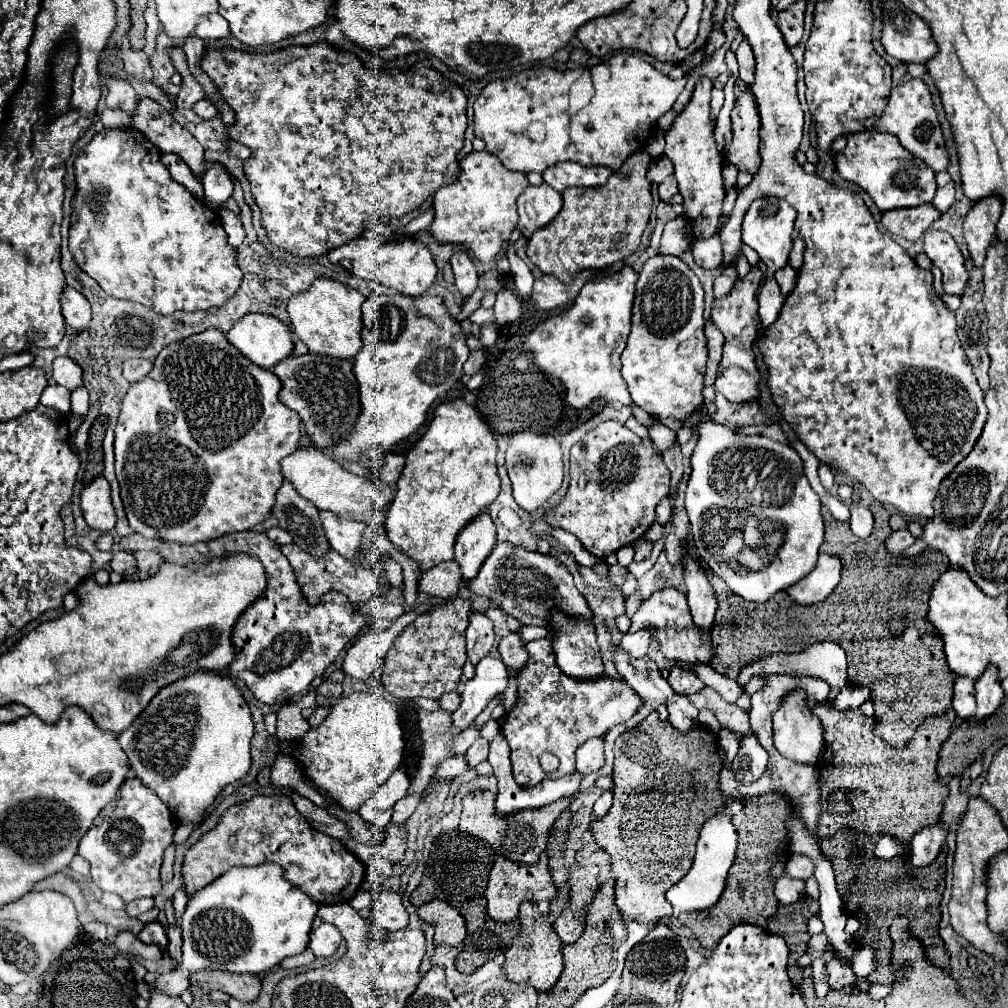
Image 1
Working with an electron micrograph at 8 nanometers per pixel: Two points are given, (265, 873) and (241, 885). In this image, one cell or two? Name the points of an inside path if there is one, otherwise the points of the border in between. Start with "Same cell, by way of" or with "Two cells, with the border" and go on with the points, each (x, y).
Same cell, by way of (252, 879)

